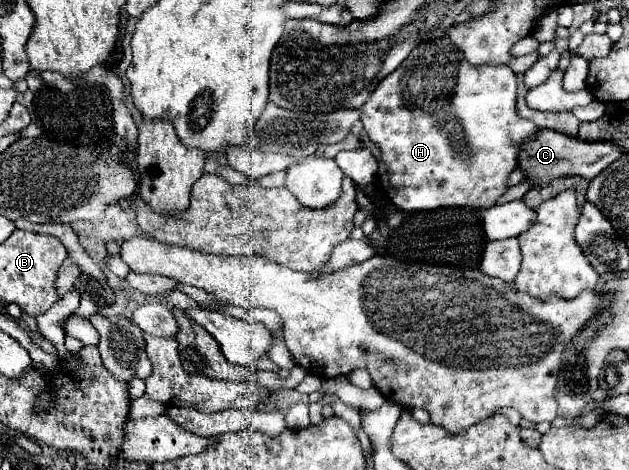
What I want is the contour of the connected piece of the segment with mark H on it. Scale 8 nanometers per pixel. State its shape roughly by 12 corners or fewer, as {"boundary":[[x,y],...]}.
{"boundary":[[419,44],[369,96],[401,210],[489,208],[519,144],[509,66]]}

